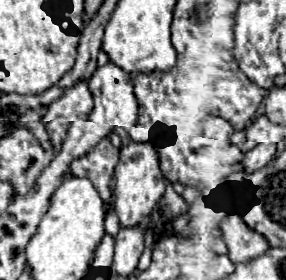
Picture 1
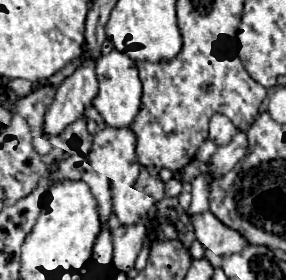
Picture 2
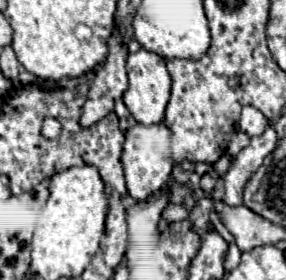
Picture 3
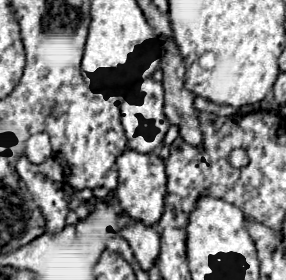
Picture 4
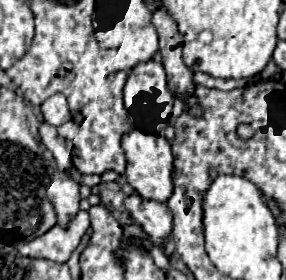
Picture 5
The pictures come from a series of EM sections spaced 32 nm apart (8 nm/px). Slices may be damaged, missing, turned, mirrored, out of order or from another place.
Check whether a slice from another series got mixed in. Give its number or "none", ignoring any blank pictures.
none

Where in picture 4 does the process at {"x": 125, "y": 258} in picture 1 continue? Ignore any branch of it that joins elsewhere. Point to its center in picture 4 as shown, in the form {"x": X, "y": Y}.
{"x": 144, "y": 243}

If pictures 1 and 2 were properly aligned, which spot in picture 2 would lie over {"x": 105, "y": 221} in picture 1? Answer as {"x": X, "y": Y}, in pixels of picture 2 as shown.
{"x": 102, "y": 222}

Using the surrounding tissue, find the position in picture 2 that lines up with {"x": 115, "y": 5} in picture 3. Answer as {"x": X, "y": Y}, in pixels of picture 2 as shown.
{"x": 88, "y": 8}

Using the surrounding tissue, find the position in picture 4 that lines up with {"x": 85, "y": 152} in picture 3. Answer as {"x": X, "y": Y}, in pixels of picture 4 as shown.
{"x": 204, "y": 181}

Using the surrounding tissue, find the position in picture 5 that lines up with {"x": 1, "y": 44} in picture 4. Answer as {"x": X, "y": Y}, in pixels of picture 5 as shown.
{"x": 9, "y": 10}

